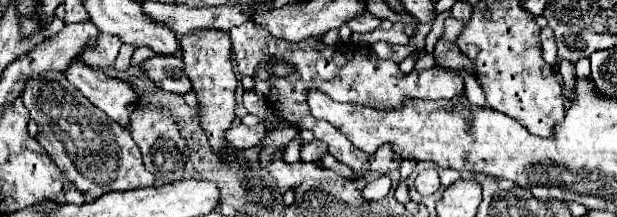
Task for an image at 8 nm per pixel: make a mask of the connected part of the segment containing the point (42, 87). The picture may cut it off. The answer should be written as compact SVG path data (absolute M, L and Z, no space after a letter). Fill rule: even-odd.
M46 71L26 79L22 101L30 117L40 125L40 145L44 149L56 147L50 159L84 195L98 199L110 191L128 191L154 183L154 175L146 171L130 131L114 123L108 115L102 115L68 83L62 71Z

